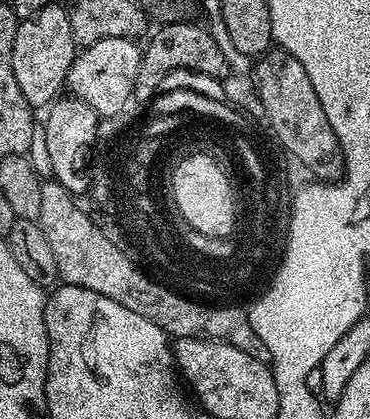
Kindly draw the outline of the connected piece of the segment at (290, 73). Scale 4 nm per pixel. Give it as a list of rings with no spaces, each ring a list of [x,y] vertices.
[[[271,48],[253,63],[252,86],[257,91],[260,106],[266,109],[266,118],[270,121],[272,134],[279,138],[279,147],[287,150],[302,166],[311,170],[315,179],[323,182],[336,182],[344,173],[342,149],[324,116],[320,96],[308,80],[308,72],[296,56],[287,50]]]

